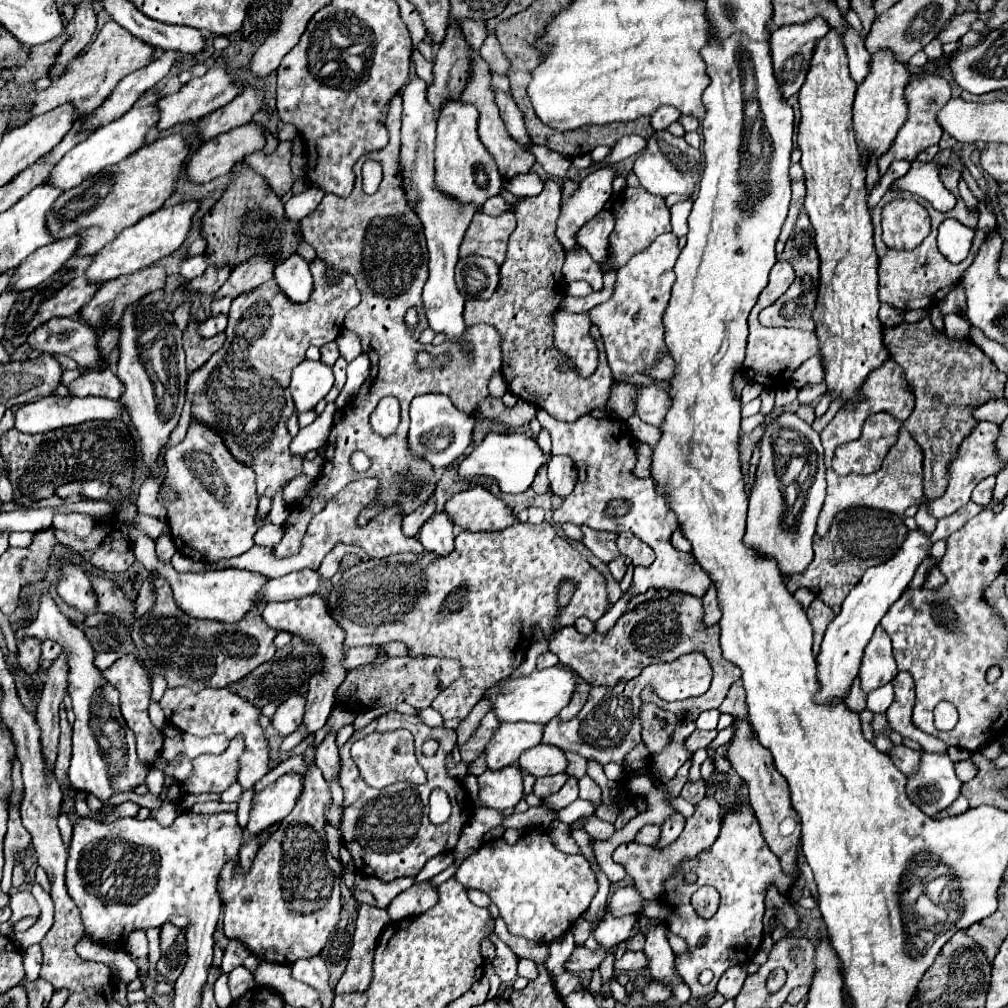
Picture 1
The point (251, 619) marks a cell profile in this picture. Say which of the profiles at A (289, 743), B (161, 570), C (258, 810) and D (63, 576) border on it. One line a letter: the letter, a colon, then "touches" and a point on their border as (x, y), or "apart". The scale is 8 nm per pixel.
A: apart
B: touches (199, 617)
C: apart
D: touches (94, 591)

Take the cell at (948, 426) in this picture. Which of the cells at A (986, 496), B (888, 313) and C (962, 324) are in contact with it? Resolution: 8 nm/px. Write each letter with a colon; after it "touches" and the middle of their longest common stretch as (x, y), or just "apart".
A: apart
B: touches (893, 325)
C: touches (955, 339)

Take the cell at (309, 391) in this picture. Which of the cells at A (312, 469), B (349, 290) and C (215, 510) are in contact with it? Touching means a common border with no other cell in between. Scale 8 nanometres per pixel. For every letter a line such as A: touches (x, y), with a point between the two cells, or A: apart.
A: apart
B: touches (289, 384)
C: apart

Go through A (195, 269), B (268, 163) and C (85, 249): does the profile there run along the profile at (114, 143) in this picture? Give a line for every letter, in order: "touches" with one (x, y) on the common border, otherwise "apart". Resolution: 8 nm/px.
A: apart
B: apart
C: touches (104, 168)

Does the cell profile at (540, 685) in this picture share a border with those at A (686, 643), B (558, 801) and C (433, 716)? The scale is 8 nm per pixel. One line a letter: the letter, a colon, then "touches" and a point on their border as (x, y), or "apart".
A: touches (569, 668)
B: apart
C: apart

